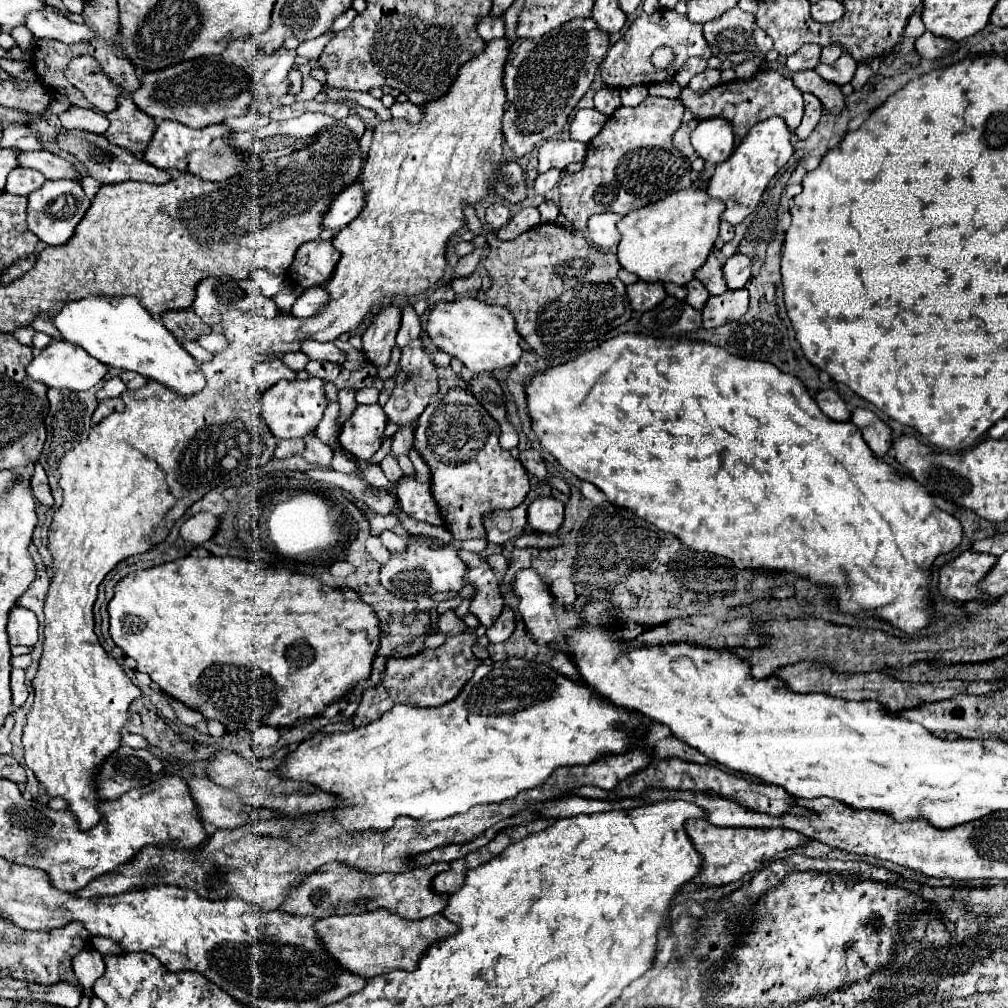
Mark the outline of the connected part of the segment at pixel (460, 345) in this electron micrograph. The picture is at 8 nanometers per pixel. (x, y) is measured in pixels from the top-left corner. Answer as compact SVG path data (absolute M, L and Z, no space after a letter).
M456 299L456 301L438 301L428 315L426 335L450 357L460 359L472 373L494 371L502 367L512 367L522 355L520 335L514 329L514 317L504 307L492 307L478 299Z

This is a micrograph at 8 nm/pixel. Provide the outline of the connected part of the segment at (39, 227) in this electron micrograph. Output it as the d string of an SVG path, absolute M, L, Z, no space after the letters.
M68 179L46 181L38 191L28 195L28 227L46 245L64 245L74 235L74 229L84 217L88 207L90 207L90 199L82 191L80 183Z

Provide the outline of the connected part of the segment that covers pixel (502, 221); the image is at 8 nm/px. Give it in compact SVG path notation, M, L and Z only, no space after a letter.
M494 203L494 205L490 205L486 215L488 215L488 223L492 225L494 231L498 231L498 229L500 229L502 225L506 225L508 219L510 219L510 211L508 211L508 207L504 207L502 203Z

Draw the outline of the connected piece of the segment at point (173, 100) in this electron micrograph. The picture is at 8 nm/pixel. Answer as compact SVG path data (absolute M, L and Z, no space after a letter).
M242 37L230 41L224 53L216 57L198 57L156 73L144 73L140 87L132 91L132 99L140 111L156 121L172 119L196 129L246 113L270 115L276 107L282 107L280 99L290 91L288 73L294 59L296 51L290 49L278 49L272 57L266 57L254 39Z

